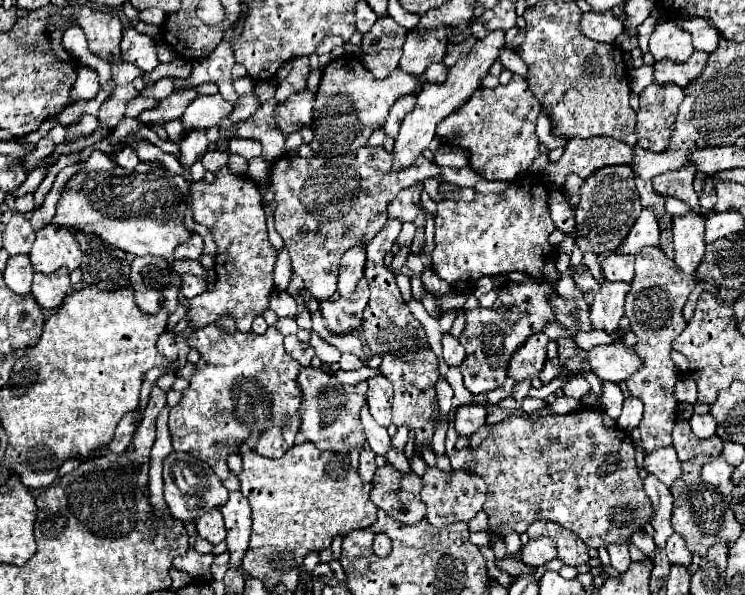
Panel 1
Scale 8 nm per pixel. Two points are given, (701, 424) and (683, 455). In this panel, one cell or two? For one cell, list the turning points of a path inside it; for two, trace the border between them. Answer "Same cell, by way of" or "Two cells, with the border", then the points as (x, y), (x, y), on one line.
Two cells, with the border (689, 420), (690, 427), (692, 427), (692, 431), (698, 437), (700, 437), (700, 439), (706, 440), (714, 438), (716, 436)

